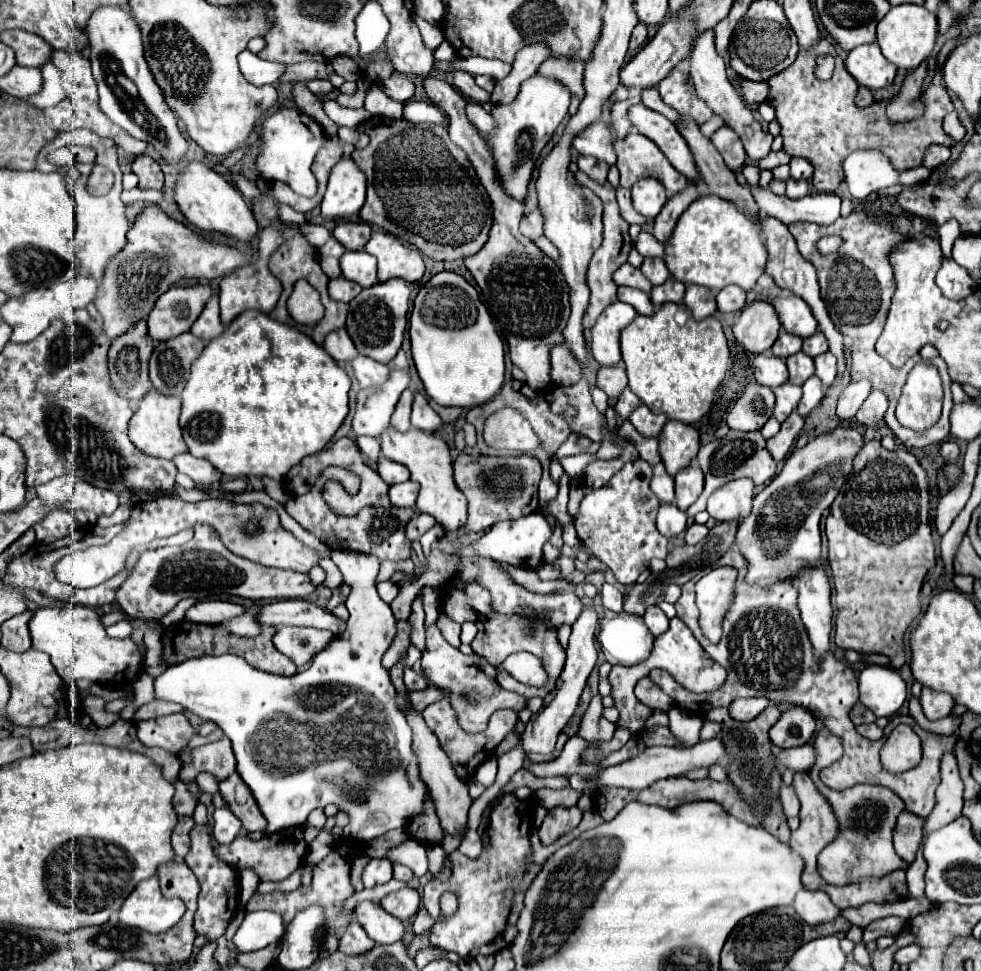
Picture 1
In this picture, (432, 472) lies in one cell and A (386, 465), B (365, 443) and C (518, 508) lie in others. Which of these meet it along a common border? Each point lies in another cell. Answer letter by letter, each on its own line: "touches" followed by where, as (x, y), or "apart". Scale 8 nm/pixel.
A: touches (398, 463)
B: touches (379, 446)
C: touches (460, 491)

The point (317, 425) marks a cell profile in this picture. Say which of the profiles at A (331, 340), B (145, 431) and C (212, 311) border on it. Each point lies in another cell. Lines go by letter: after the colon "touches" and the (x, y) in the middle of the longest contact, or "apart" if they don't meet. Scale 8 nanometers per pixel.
A: touches (328, 353)
B: touches (180, 426)
C: touches (216, 337)

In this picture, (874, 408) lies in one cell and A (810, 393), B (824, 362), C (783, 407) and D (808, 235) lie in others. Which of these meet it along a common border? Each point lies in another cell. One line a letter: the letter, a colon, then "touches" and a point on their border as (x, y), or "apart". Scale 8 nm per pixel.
A: apart
B: apart
C: apart
D: touches (886, 397)

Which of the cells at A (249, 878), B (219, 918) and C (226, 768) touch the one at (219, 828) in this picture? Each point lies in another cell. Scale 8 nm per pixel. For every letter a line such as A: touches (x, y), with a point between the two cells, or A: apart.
A: apart
B: touches (211, 833)
C: apart

